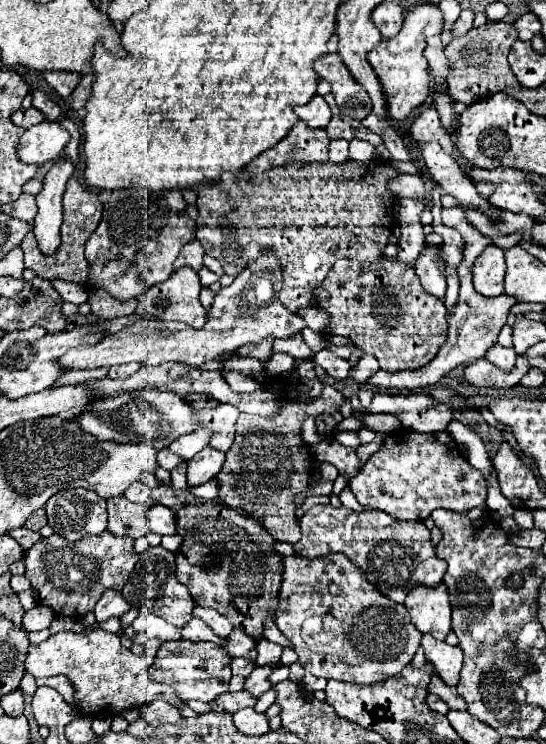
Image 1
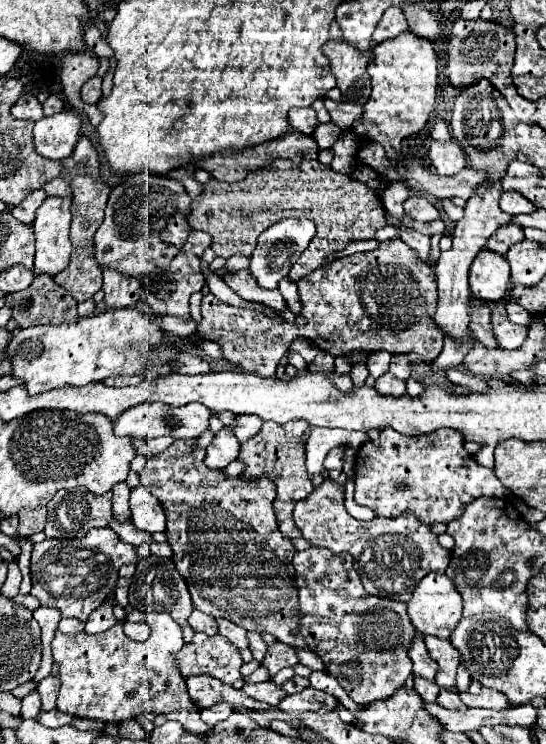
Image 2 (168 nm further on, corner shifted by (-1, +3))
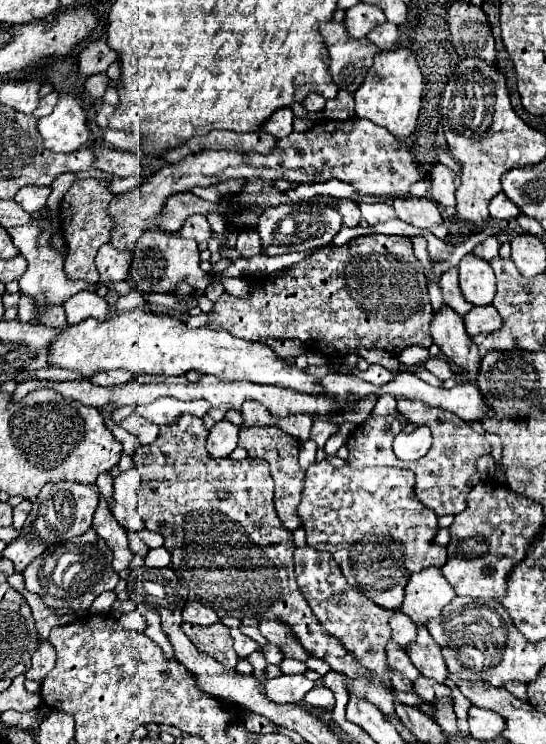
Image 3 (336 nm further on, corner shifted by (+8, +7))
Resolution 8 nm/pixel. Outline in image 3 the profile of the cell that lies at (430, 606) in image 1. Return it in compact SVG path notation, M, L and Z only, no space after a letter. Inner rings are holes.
M428 568L412 574L406 584L406 596L400 606L416 626L428 624L432 618L440 618L444 606L454 600L454 590L440 574L440 568Z

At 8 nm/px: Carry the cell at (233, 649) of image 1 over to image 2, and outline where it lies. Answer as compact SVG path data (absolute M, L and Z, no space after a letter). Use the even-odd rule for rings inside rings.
M249 632L249 642L251 642L251 652L253 652L253 656L255 656L255 660L257 662L261 662L263 658L265 658L265 654L267 654L267 644L263 642L263 638L261 638L261 634L259 632Z

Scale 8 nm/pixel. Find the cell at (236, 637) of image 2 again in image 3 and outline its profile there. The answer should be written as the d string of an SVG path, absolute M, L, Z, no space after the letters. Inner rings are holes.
M230 628L230 634L232 634L232 640L234 640L234 650L236 650L236 654L238 654L240 658L246 658L246 656L252 654L254 650L258 650L258 644L256 644L252 638L244 636L244 634L240 632L240 628Z

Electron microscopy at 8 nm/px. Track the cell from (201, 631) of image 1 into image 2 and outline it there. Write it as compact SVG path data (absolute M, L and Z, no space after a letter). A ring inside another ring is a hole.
M193 610L189 616L189 626L195 632L205 632L205 634L217 634L217 620L209 614L203 614L199 610Z

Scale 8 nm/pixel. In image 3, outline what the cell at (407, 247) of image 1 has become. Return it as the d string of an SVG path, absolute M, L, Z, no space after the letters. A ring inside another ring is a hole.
M394 198L394 210L400 220L416 228L430 228L442 222L438 204L428 198Z

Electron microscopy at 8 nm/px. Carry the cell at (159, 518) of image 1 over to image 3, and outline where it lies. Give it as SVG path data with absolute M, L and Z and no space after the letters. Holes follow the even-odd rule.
M136 468L122 472L114 480L112 514L122 528L132 532L140 532L144 528L144 520L138 514L138 486L140 486L140 476Z

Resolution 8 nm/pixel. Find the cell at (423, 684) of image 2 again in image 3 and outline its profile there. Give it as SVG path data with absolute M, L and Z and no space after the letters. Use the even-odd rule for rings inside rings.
M394 642L388 644L388 662L390 662L390 668L392 668L392 670L400 672L400 674L402 674L404 678L408 678L410 682L422 676L420 670L412 664L410 656L408 656L402 648L398 648Z

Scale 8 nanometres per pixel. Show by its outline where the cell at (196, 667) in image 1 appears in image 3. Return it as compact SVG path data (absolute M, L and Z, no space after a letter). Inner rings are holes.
M184 622L182 630L202 654L216 658L216 662L222 662L228 668L234 668L238 664L238 654L232 650L230 630L222 622L216 622L212 626L196 626Z

